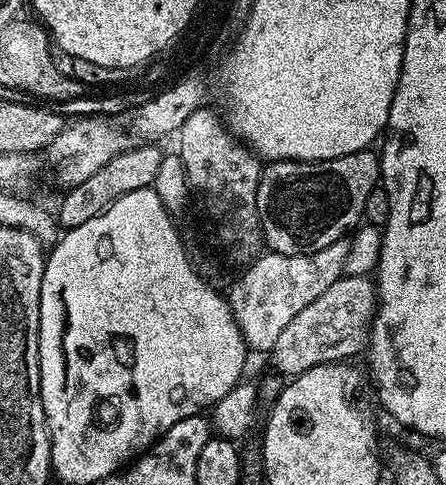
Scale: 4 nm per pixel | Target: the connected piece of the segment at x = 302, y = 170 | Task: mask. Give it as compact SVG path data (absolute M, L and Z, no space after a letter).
M373 149L318 163L300 163L294 159L270 162L262 170L257 190L257 212L264 246L269 251L284 255L306 255L319 249L327 249L327 245L346 238L362 222L367 197L380 182L381 160L378 152Z

